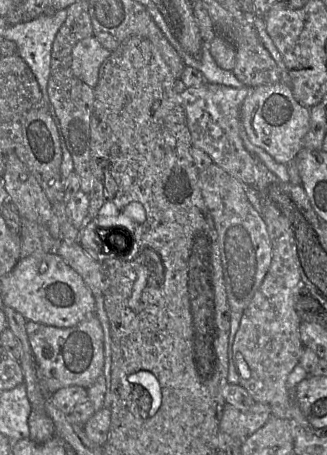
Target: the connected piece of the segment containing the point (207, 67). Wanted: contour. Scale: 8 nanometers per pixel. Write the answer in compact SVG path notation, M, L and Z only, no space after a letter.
M204 45L199 56L192 56L184 52L180 52L186 66L191 66L200 70L205 81L212 84L220 84L234 88L243 87L233 71L224 70L219 67L214 60L209 47Z

